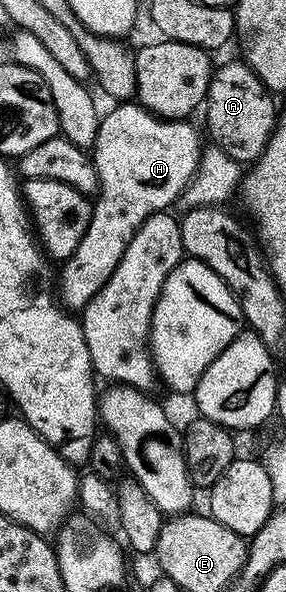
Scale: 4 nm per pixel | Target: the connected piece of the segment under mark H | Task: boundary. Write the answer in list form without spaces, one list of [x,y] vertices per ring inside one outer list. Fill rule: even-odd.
[[[123,100],[112,106],[115,107],[99,119],[99,131],[93,147],[99,189],[91,208],[89,228],[85,228],[81,244],[77,244],[69,257],[62,259],[60,266],[63,267],[57,270],[58,297],[62,305],[72,312],[82,312],[90,306],[97,292],[101,292],[101,288],[111,281],[117,264],[121,264],[121,256],[125,256],[125,248],[129,248],[141,224],[145,224],[149,216],[166,211],[180,201],[181,193],[195,176],[200,154],[205,149],[205,142],[199,139],[198,128],[190,126],[190,121],[159,118],[135,100]]]

